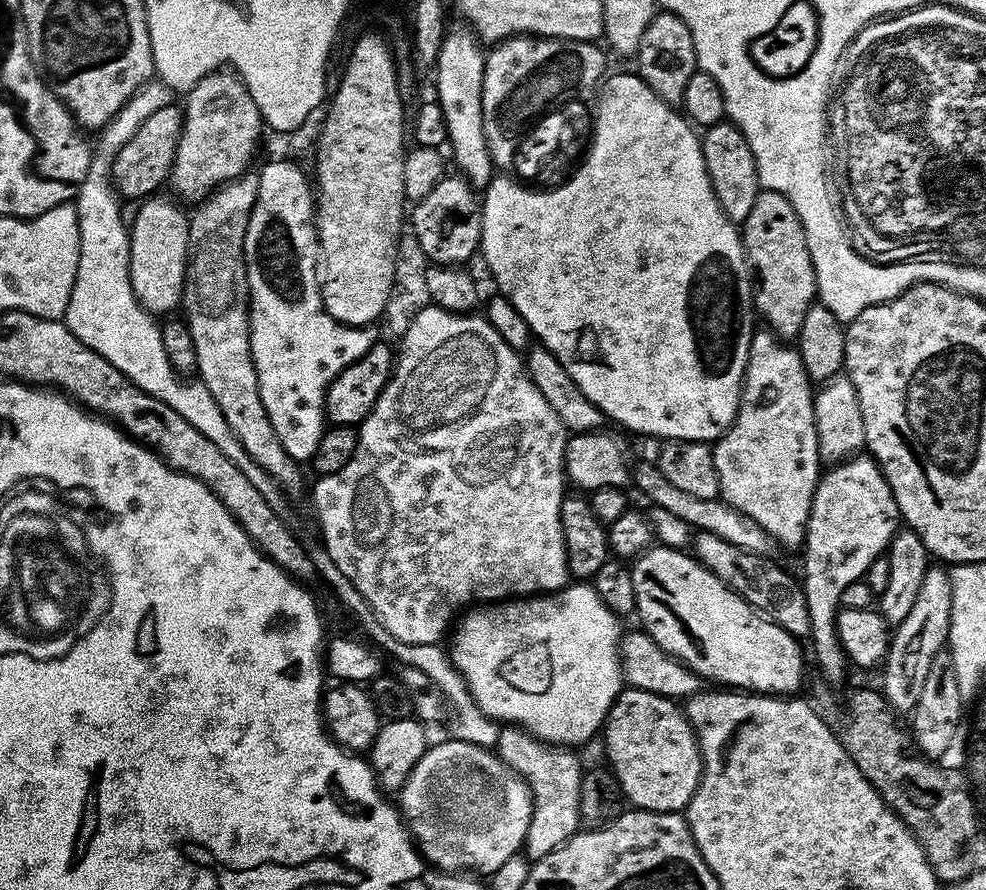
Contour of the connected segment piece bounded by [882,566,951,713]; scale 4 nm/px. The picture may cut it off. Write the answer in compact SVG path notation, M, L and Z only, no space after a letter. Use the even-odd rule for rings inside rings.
M929 566L922 590L918 590L918 599L910 614L900 624L895 625L889 639L888 653L882 666L884 688L882 694L889 707L900 712L910 712L922 694L923 683L929 674L933 658L943 651L948 643L948 626L951 618L951 582L949 573L943 568Z

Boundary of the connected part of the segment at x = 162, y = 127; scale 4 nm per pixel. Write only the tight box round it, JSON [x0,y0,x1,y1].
[112,103,184,201]

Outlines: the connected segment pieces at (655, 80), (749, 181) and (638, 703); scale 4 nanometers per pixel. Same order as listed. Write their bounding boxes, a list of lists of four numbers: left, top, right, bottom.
[[638,10,698,106],[700,122,762,225],[602,687,702,813]]

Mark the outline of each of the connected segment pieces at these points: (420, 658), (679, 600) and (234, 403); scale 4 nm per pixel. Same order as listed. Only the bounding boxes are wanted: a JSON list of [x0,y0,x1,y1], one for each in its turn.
[[298,518,501,747],[631,546,806,694],[182,170,306,497]]

